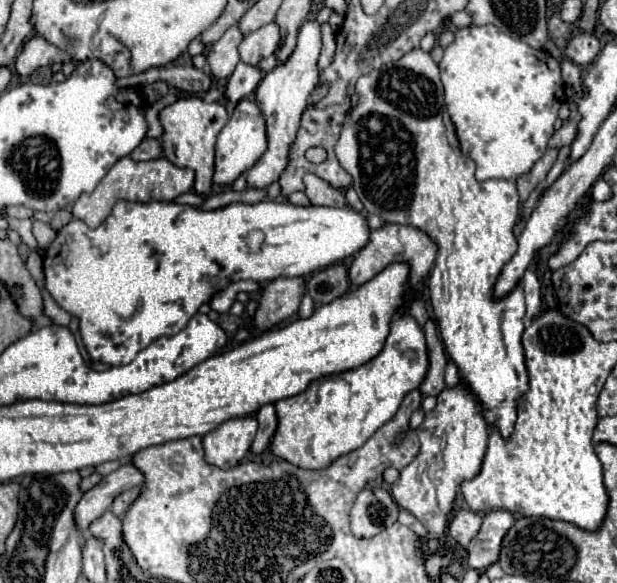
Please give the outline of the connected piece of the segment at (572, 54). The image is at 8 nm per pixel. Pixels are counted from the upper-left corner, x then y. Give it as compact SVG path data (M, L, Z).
M579 33L579 35L575 35L569 41L565 53L561 53L553 43L547 45L547 51L553 57L557 57L557 59L559 57L567 57L567 59L571 59L573 63L577 63L581 67L587 67L595 59L599 49L601 49L601 45L599 45L599 41L597 41L597 37L593 33Z

